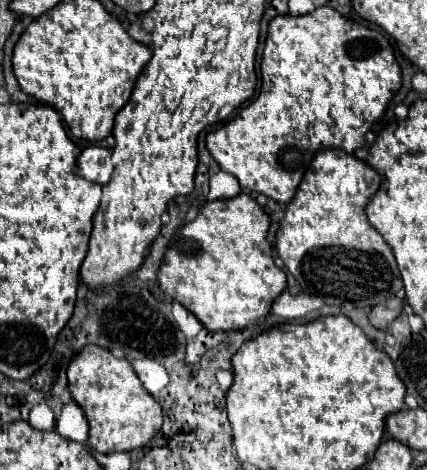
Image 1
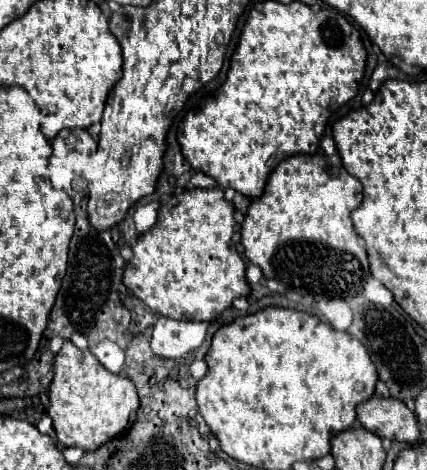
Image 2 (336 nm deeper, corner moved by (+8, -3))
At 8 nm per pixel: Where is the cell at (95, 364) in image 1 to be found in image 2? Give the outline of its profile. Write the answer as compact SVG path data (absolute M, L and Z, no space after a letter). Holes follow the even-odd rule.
M66 340L56 354L52 370L54 378L48 386L50 404L46 414L52 418L60 446L96 450L130 426L130 420L140 406L130 378L108 372L90 350L80 350L70 340Z

